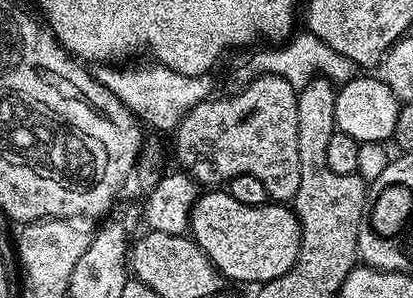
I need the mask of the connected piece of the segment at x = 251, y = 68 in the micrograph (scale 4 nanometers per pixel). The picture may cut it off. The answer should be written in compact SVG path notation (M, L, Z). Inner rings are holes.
M301 31L301 34L294 34L284 43L278 44L275 49L263 49L255 52L247 61L241 62L229 75L227 79L226 92L235 94L239 88L249 84L259 75L277 75L289 81L297 89L301 88L308 80L315 76L327 78L333 83L344 83L354 76L355 66L350 59L343 54L330 49L320 38L308 31Z

